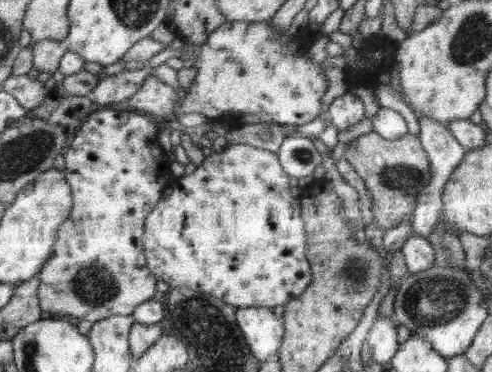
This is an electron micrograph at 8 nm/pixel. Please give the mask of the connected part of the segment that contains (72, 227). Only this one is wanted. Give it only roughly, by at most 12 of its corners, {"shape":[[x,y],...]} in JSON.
{"shape":[[103,109],[64,151],[72,210],[39,307],[90,321],[157,290],[161,120]]}

